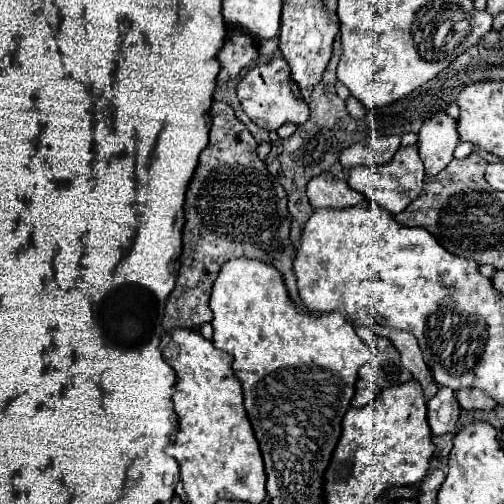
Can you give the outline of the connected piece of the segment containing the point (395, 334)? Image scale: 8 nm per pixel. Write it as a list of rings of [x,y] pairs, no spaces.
[[[380,324],[370,326],[370,330],[376,336],[384,336],[384,338],[388,338],[394,344],[394,348],[402,356],[404,368],[408,368],[412,372],[412,378],[420,382],[426,400],[434,398],[436,392],[438,392],[438,384],[434,382],[428,366],[422,360],[422,352],[420,352],[420,346],[418,346],[416,338],[412,338],[412,334],[408,334],[408,332],[402,332],[402,330],[390,328],[390,326],[380,326]]]

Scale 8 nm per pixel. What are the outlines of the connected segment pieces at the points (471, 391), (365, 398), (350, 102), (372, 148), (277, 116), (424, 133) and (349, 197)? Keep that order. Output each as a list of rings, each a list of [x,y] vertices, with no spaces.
[[[462,388],[456,392],[456,398],[464,410],[492,410],[494,406],[498,406],[492,398],[476,388]]]
[[[360,382],[358,390],[356,390],[356,396],[352,398],[352,406],[366,406],[374,396],[376,396],[376,388]]]
[[[350,96],[350,98],[346,100],[346,106],[348,106],[348,114],[356,120],[363,118],[366,113],[366,108],[364,108],[354,96]]]
[[[374,135],[372,138],[369,136],[364,142],[346,148],[340,154],[340,164],[344,168],[352,168],[360,164],[364,166],[388,164],[398,148],[400,148],[400,136]]]
[[[272,58],[268,64],[258,64],[252,70],[248,70],[246,76],[236,86],[236,96],[242,104],[244,114],[256,126],[260,126],[268,132],[276,132],[286,122],[304,124],[310,118],[310,106],[298,94],[298,86],[292,80],[286,80],[286,76],[290,76],[286,60]]]
[[[440,112],[422,124],[422,128],[418,132],[418,152],[420,152],[420,158],[426,166],[428,176],[442,172],[452,162],[452,158],[454,158],[452,152],[454,152],[456,144],[458,144],[458,130],[456,130],[456,120],[452,116]]]
[[[326,172],[322,176],[316,176],[308,182],[308,198],[312,208],[350,208],[360,206],[366,202],[366,198],[352,190],[344,180],[334,176],[332,172]]]

